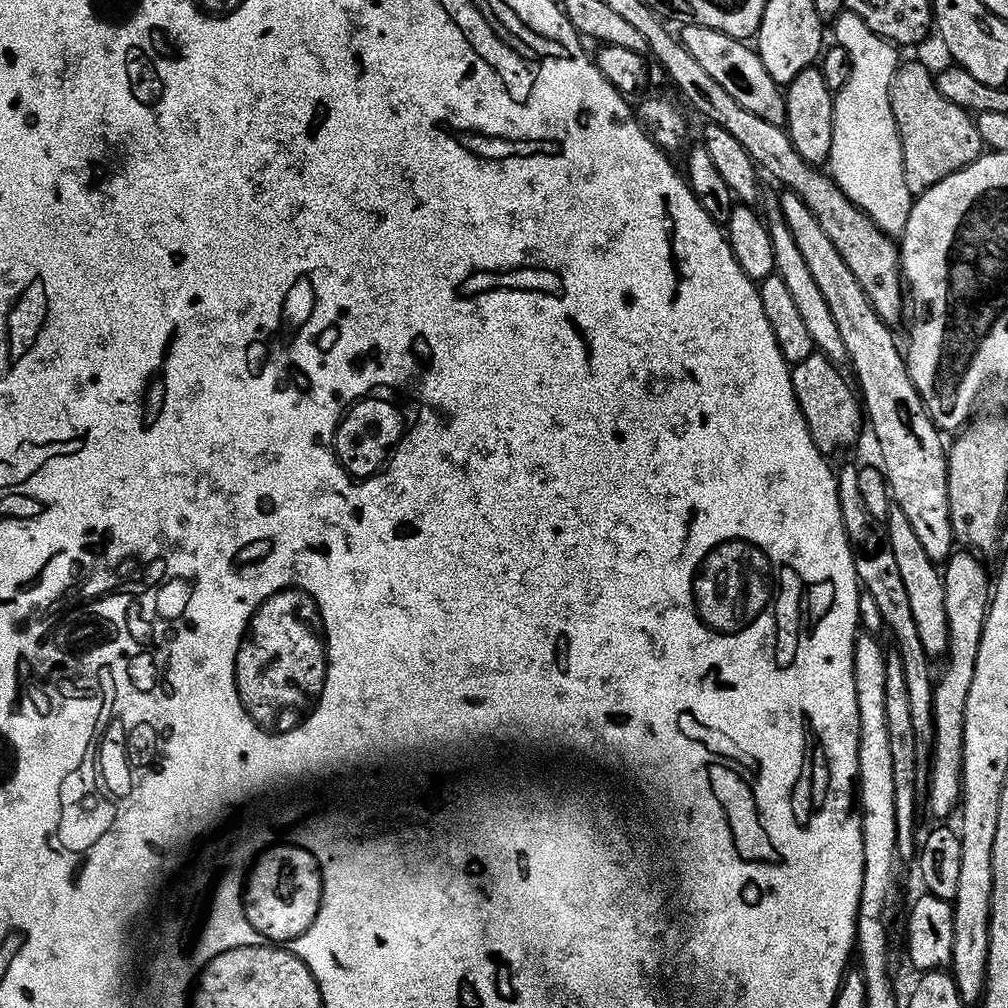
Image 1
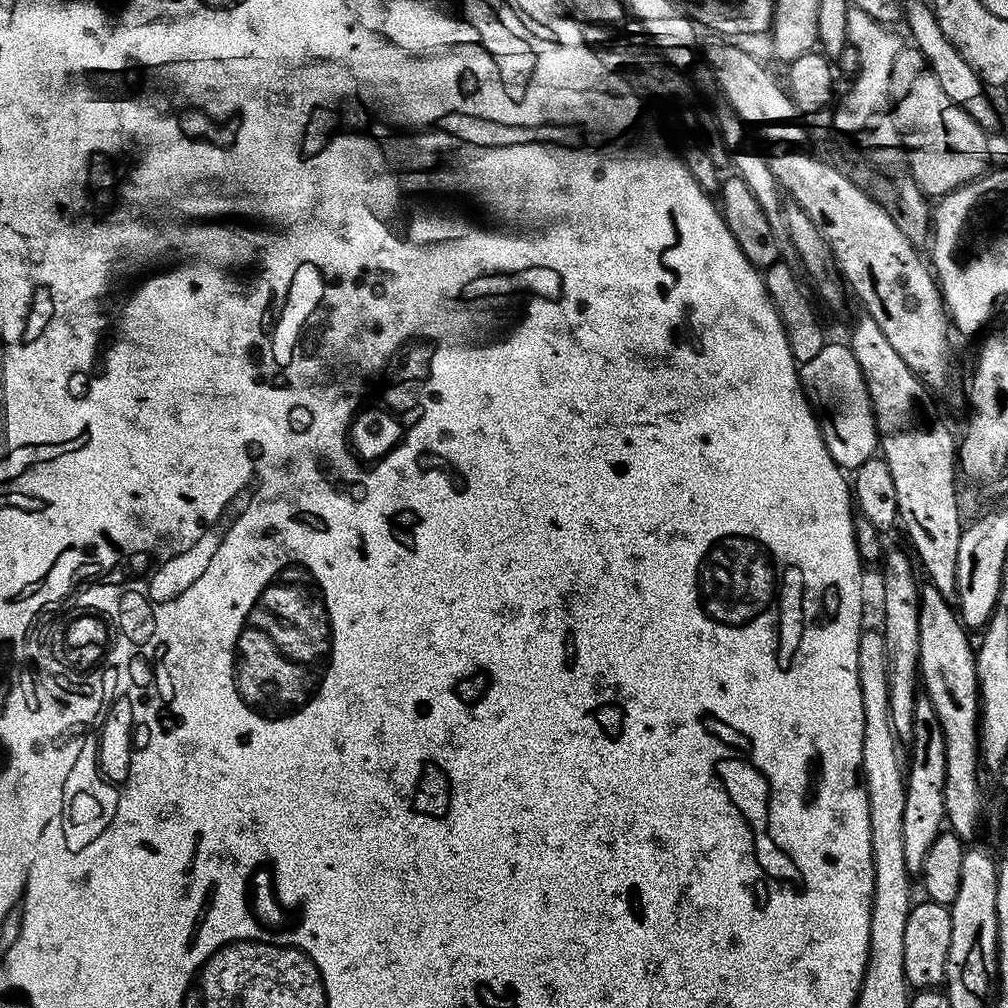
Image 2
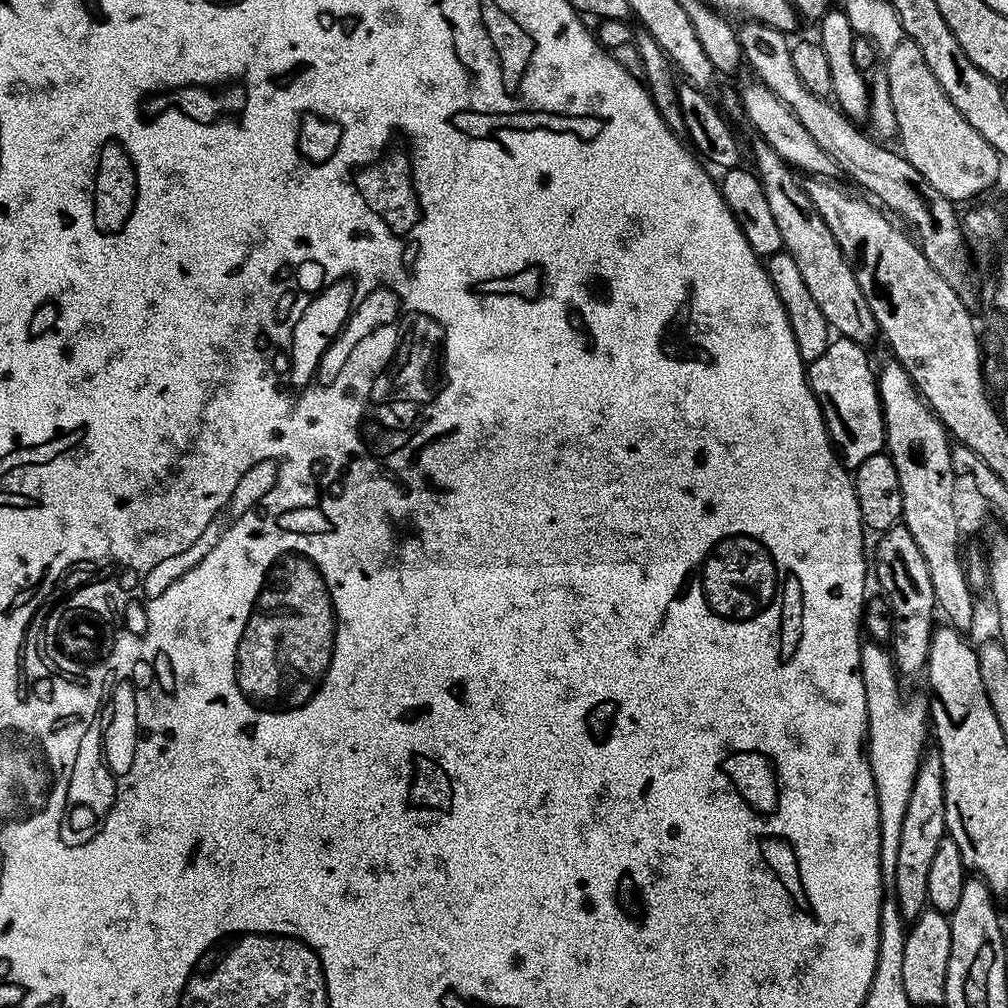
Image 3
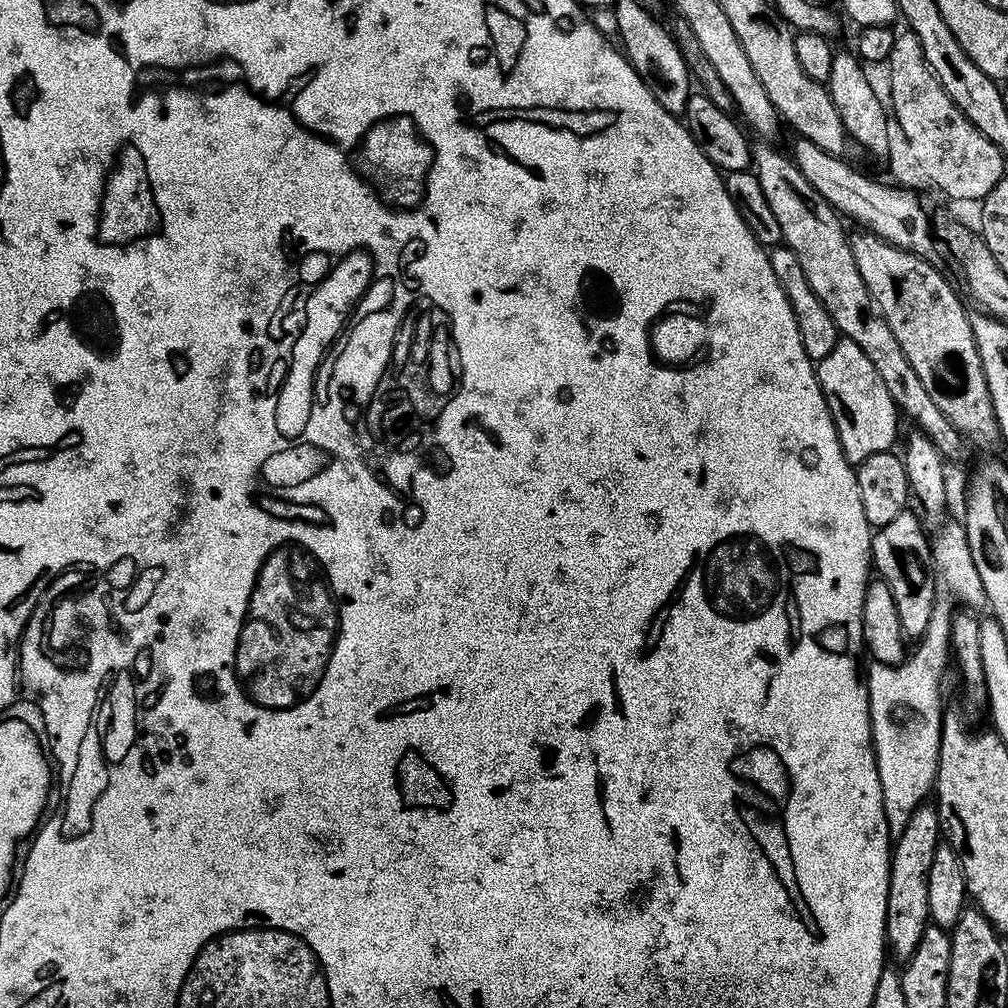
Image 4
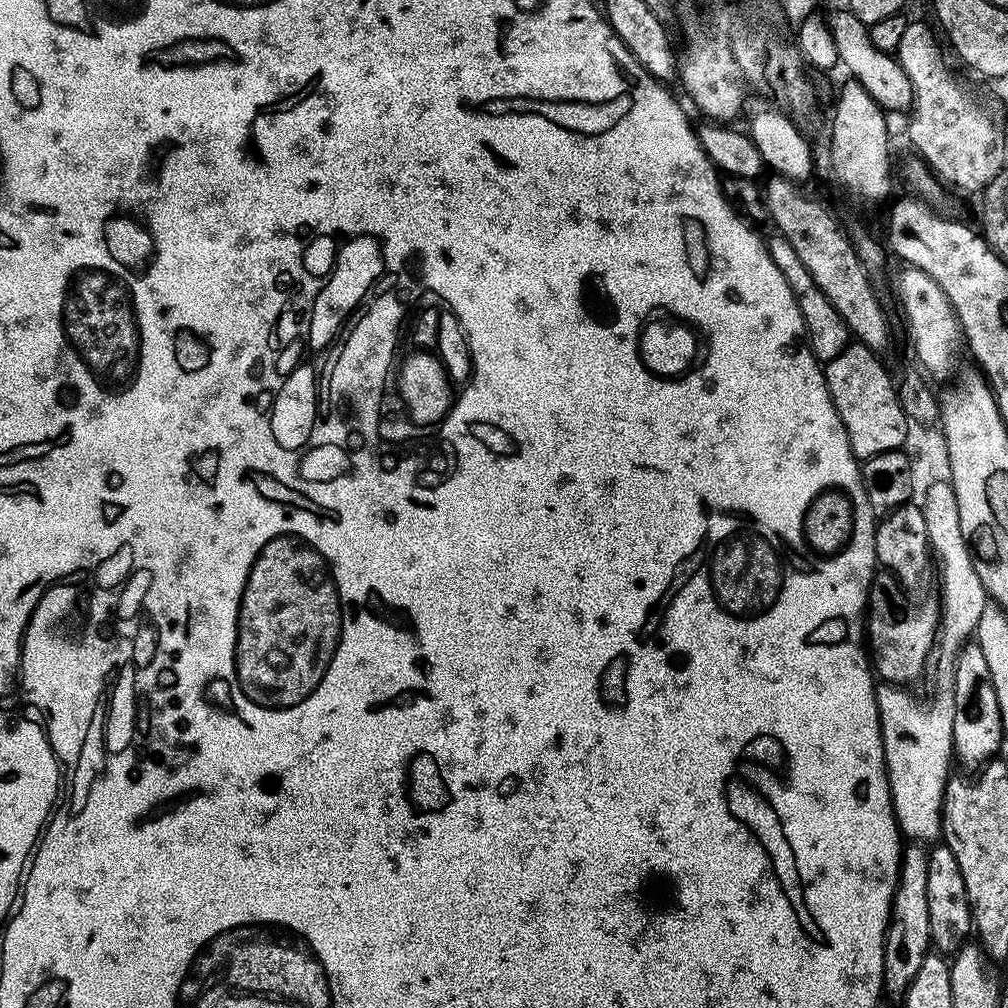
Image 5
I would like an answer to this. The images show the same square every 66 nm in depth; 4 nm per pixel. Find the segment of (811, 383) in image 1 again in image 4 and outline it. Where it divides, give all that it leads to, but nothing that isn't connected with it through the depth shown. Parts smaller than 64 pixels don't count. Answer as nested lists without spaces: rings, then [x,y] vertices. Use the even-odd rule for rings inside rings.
[[[841,338],[834,350],[818,361],[815,370],[826,406],[834,418],[844,457],[855,466],[870,458],[870,454],[889,451],[900,432],[902,416],[894,398],[890,398],[890,390],[886,390],[886,382],[882,382],[882,374],[874,370],[874,362],[862,354],[858,342]]]

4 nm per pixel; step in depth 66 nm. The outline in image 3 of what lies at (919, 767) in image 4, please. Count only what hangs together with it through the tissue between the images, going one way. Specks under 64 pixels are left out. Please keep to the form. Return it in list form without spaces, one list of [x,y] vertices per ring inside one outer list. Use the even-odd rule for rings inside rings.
[[[868,642],[860,649],[860,673],[862,674],[862,682],[866,686],[866,710],[868,711],[868,730],[866,733],[866,755],[868,757],[868,764],[872,767],[872,773],[874,774],[874,786],[876,787],[876,793],[878,794],[878,818],[880,819],[880,869],[885,878],[891,878],[894,874],[894,862],[898,862],[898,837],[902,834],[902,817],[906,814],[906,802],[910,802],[910,790],[914,790],[914,774],[918,774],[918,766],[920,760],[924,757],[926,751],[926,745],[930,740],[930,719],[929,709],[919,704],[918,701],[912,700],[909,704],[903,704],[900,701],[900,684],[897,673],[893,671],[891,667],[880,668],[880,648],[881,645],[876,642]]]

